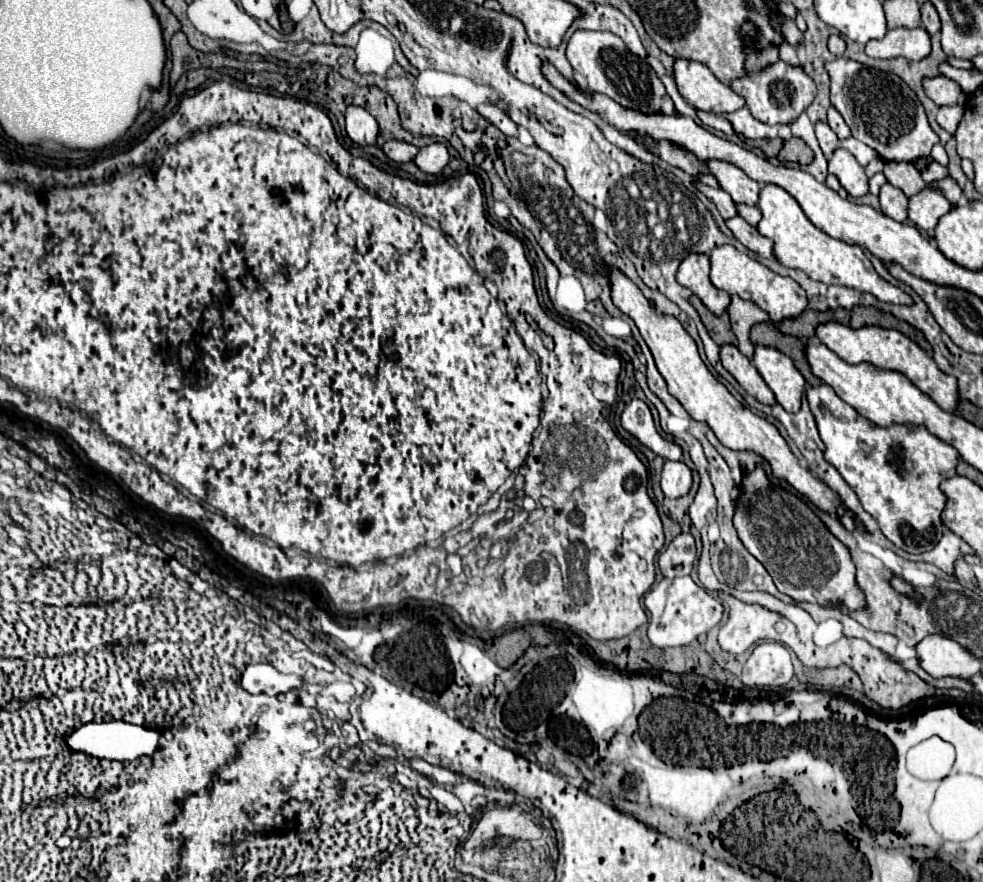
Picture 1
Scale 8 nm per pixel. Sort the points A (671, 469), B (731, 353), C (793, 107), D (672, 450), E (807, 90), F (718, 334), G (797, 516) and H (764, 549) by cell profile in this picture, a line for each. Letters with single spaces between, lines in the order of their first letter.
A
B
C E
D
F
G H

